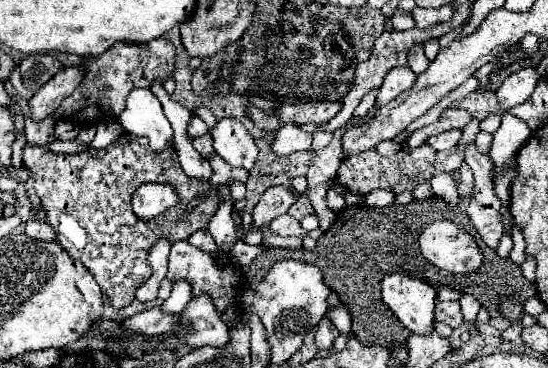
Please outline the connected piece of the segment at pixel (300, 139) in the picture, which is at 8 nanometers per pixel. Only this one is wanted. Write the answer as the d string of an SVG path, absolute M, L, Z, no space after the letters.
M284 125L276 133L270 147L276 157L288 157L296 151L310 149L310 143L312 143L312 133L302 131L302 127L298 127L298 125Z

